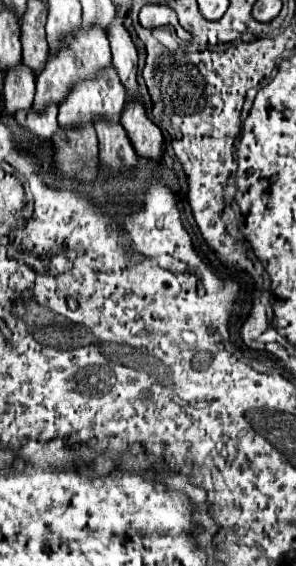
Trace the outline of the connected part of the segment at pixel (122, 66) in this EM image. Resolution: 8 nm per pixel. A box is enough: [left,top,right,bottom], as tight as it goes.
[109,17,139,97]

